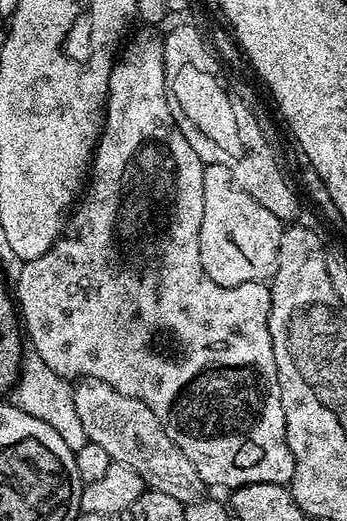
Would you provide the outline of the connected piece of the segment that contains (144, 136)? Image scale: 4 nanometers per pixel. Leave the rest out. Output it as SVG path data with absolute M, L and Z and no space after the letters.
M150 30L142 31L146 32L135 31L129 37L130 45L128 40L110 75L110 92L106 95L102 135L98 137L98 147L94 149L88 187L80 203L73 209L61 236L51 248L40 254L40 258L25 261L19 267L22 269L18 272L16 304L20 309L20 320L24 325L29 347L30 344L34 347L31 348L33 355L39 356L44 366L48 366L48 370L52 370L63 380L99 380L114 387L120 394L146 403L148 409L159 418L164 433L168 434L168 438L192 462L206 486L211 489L233 490L249 484L289 485L294 477L294 459L286 441L284 406L280 402L280 382L276 374L276 354L272 354L272 334L268 334L270 289L263 282L248 282L225 288L212 282L212 278L204 274L204 266L200 262L200 222L204 218L204 160L200 152L190 145L191 137L181 127L178 129L174 125L175 113L172 111L172 101L166 86L163 37L153 36L150 33L153 31Z

